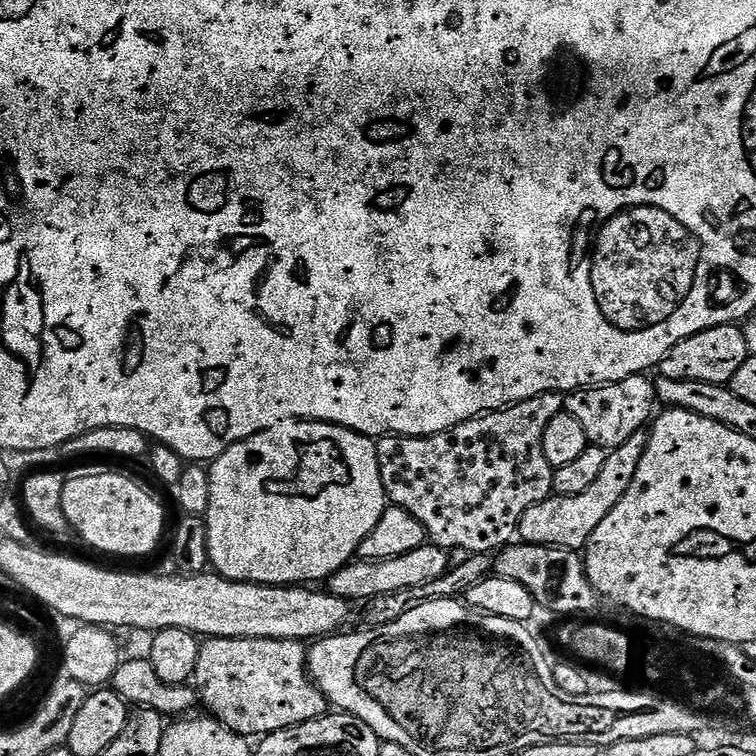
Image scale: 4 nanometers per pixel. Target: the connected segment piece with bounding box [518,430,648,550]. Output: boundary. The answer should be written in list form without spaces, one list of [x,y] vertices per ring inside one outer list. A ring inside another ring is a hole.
[[[641,430],[630,434],[622,446],[611,449],[606,458],[606,466],[602,466],[602,474],[582,494],[573,496],[551,495],[548,499],[530,506],[526,514],[522,514],[518,536],[525,544],[537,544],[547,548],[570,548],[582,550],[588,545],[588,539],[602,526],[602,518],[622,502],[626,490],[630,490],[630,482],[634,482],[634,474],[638,470],[638,462],[648,445],[648,432]]]

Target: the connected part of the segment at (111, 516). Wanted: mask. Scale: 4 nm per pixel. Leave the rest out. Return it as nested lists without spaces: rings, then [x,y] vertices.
[[[116,472],[65,479],[62,490],[62,510],[66,510],[69,529],[77,532],[86,543],[112,556],[148,556],[160,544],[164,532],[164,512],[160,504],[140,485]]]

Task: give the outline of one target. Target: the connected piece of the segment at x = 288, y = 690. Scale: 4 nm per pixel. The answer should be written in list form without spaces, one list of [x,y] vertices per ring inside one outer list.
[[[208,638],[201,643],[198,654],[198,666],[194,677],[194,687],[198,693],[198,700],[201,705],[205,704],[209,708],[211,715],[219,720],[221,724],[232,732],[237,732],[239,736],[245,738],[263,738],[270,732],[277,732],[283,728],[292,728],[295,724],[305,724],[310,720],[316,720],[329,711],[328,700],[320,692],[320,688],[308,675],[308,654],[305,645],[299,640],[243,640],[242,638]]]

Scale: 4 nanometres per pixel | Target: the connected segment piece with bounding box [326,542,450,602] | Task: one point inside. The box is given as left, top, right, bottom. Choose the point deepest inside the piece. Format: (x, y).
(362, 580)

